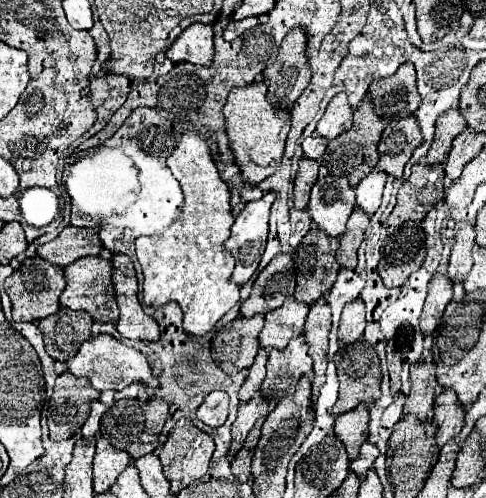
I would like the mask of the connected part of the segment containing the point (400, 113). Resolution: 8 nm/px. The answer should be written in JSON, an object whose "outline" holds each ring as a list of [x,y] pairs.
{"outline":[[[403,63],[395,75],[379,81],[371,81],[369,95],[375,107],[375,113],[383,121],[405,119],[415,113],[421,103],[415,85],[415,67],[413,63]]]}

